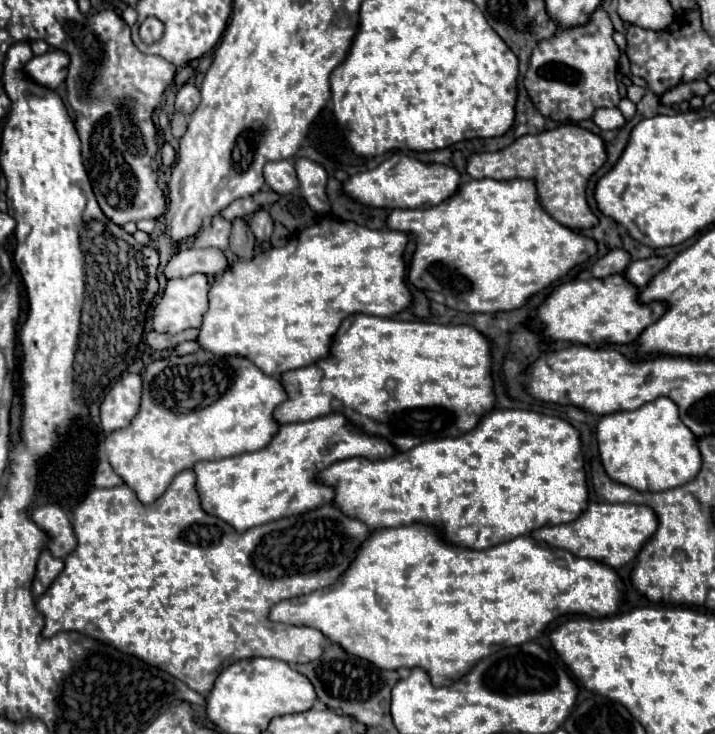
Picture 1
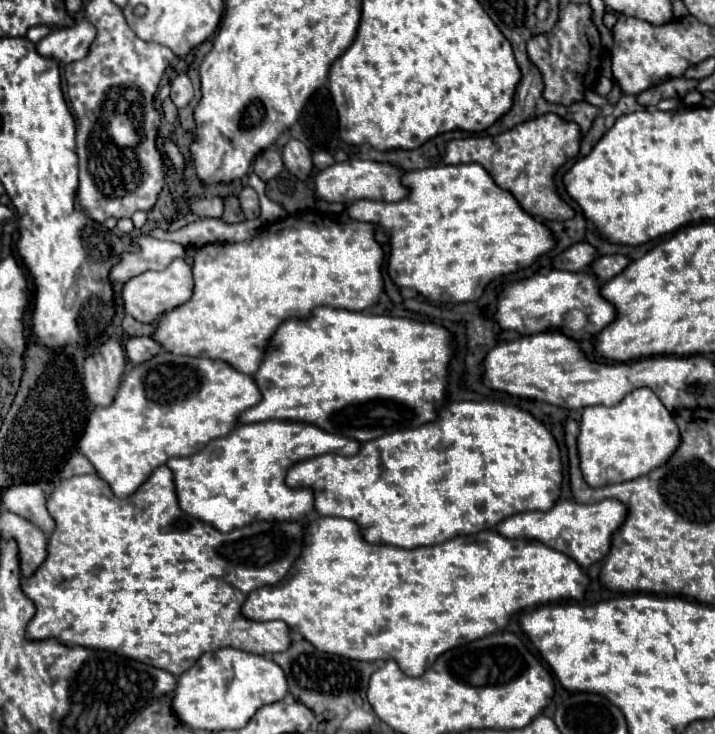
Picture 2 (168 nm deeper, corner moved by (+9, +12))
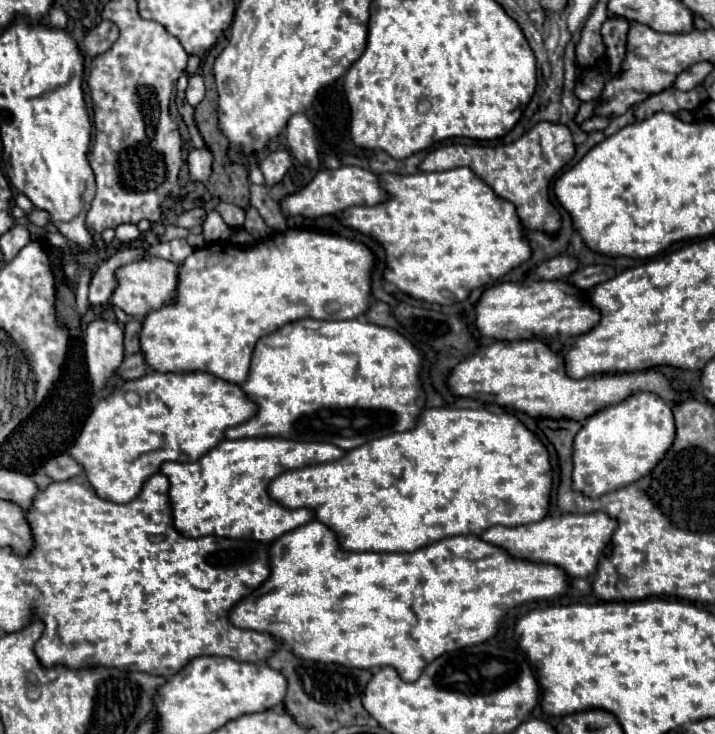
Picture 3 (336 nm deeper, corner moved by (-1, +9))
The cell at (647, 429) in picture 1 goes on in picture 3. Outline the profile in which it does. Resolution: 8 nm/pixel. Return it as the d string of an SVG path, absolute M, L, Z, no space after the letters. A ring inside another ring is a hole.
M636 391L618 405L610 405L586 419L574 437L572 487L596 499L648 475L674 441L674 417L656 393Z

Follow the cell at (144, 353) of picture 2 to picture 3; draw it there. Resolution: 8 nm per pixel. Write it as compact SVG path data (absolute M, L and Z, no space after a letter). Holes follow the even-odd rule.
M136 353L132 357L126 357L122 361L122 365L118 367L118 371L114 371L114 373L122 379L138 379L138 377L146 375L146 371L148 371L148 367L146 367L146 361L144 361L142 353Z

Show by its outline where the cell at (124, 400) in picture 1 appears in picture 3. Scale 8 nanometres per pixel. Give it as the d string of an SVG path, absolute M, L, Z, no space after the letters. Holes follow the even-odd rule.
M94 319L84 333L84 351L90 379L96 389L102 389L124 359L122 329L116 321Z

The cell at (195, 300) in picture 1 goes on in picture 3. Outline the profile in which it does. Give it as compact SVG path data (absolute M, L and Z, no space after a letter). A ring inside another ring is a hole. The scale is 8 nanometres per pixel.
M146 257L146 259L118 267L114 277L116 277L116 289L110 301L128 315L146 317L150 311L164 307L174 299L174 287L178 283L178 265L166 259Z

